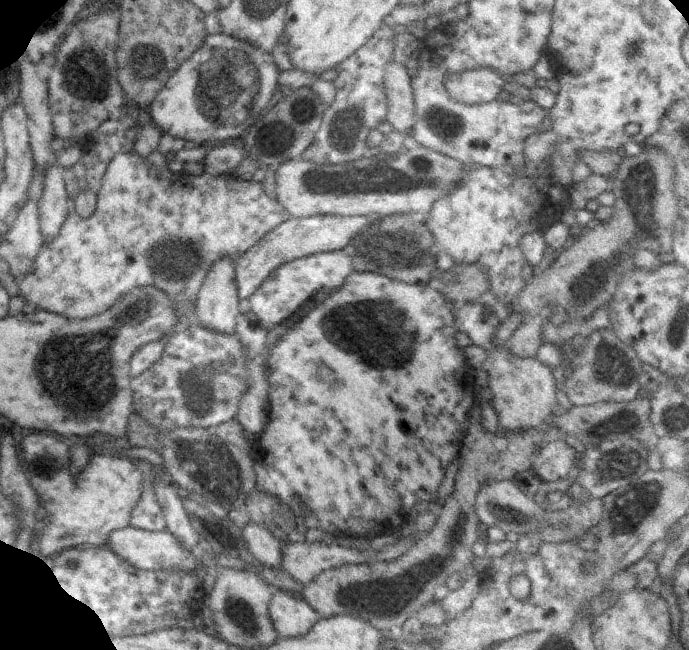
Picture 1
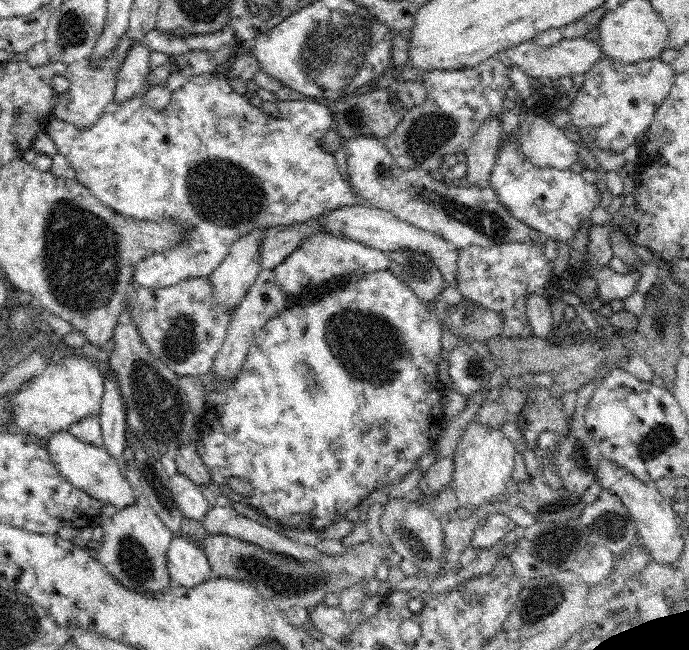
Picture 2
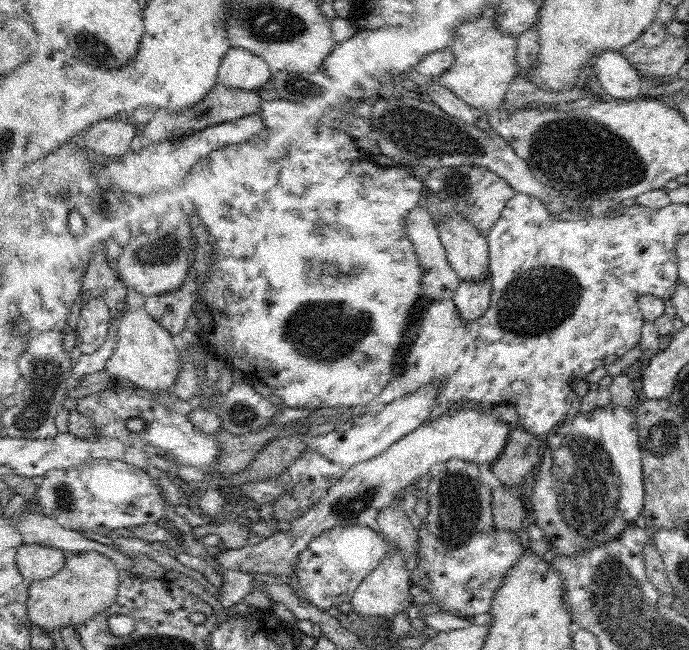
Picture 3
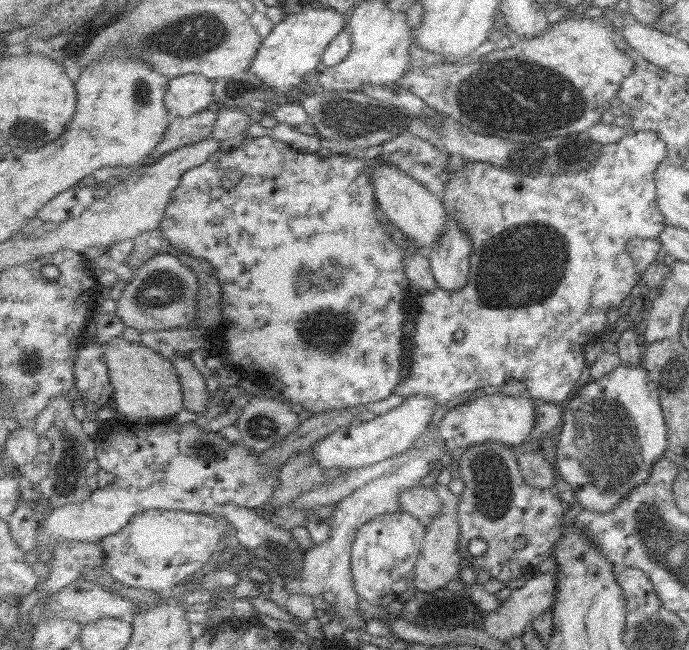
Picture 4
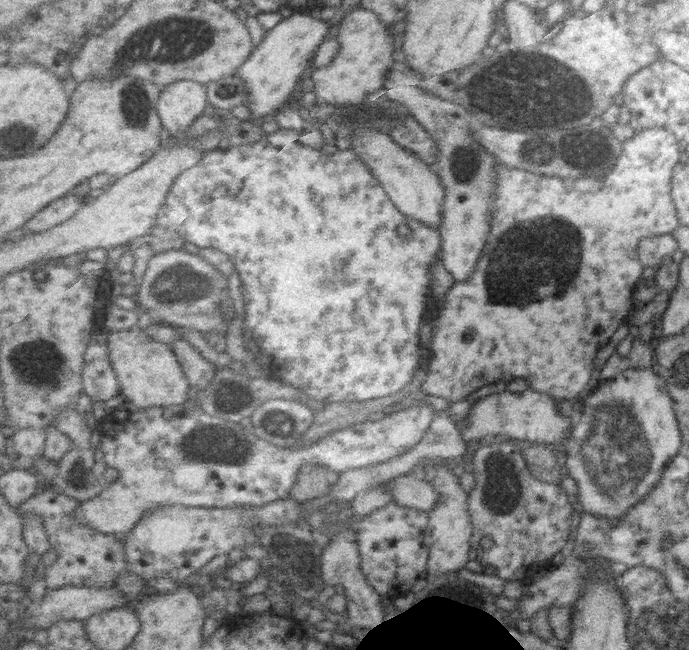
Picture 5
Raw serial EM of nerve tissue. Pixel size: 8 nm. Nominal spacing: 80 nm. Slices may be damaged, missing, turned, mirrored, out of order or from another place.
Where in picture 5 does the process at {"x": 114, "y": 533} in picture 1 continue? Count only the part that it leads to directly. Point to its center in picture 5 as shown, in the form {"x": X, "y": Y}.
{"x": 276, "y": 66}

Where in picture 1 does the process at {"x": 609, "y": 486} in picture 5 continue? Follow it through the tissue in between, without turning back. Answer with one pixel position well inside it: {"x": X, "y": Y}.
{"x": 218, "y": 91}

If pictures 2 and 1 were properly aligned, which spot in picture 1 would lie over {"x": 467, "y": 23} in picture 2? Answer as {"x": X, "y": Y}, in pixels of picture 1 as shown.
{"x": 339, "y": 5}

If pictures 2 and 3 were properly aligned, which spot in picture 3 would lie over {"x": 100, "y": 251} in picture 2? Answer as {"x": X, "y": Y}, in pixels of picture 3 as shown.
{"x": 570, "y": 179}

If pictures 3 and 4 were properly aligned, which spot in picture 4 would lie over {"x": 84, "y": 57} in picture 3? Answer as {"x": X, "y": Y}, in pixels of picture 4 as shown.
{"x": 25, "y": 143}

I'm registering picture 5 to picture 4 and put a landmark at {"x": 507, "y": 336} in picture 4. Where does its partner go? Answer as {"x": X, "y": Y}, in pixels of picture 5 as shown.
{"x": 515, "y": 332}

